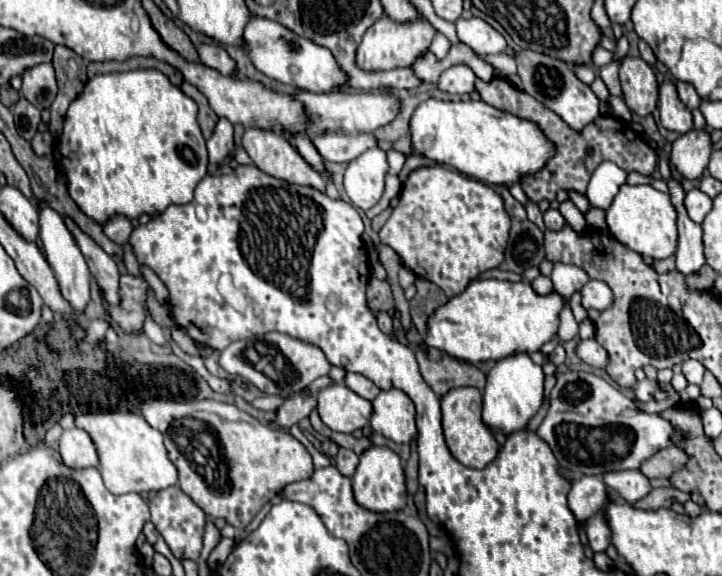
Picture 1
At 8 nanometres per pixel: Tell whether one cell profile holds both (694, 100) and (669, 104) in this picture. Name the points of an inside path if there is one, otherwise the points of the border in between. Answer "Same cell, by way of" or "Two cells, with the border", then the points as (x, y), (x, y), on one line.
Two cells, with the border (674, 81), (680, 101), (688, 109), (692, 110)

